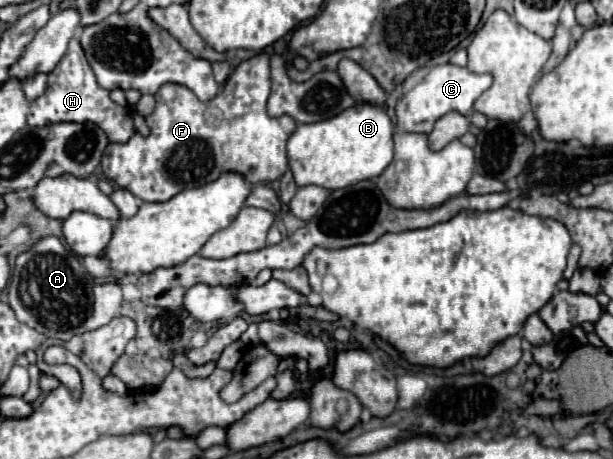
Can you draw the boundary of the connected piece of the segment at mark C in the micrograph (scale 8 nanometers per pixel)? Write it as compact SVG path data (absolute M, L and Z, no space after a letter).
M438 64L432 66L430 72L410 90L406 92L398 104L396 104L396 118L398 118L398 128L406 132L424 132L428 134L434 126L434 122L446 114L446 112L460 112L464 116L470 114L474 100L488 90L492 84L490 74L474 74L468 68L460 68L454 64Z

